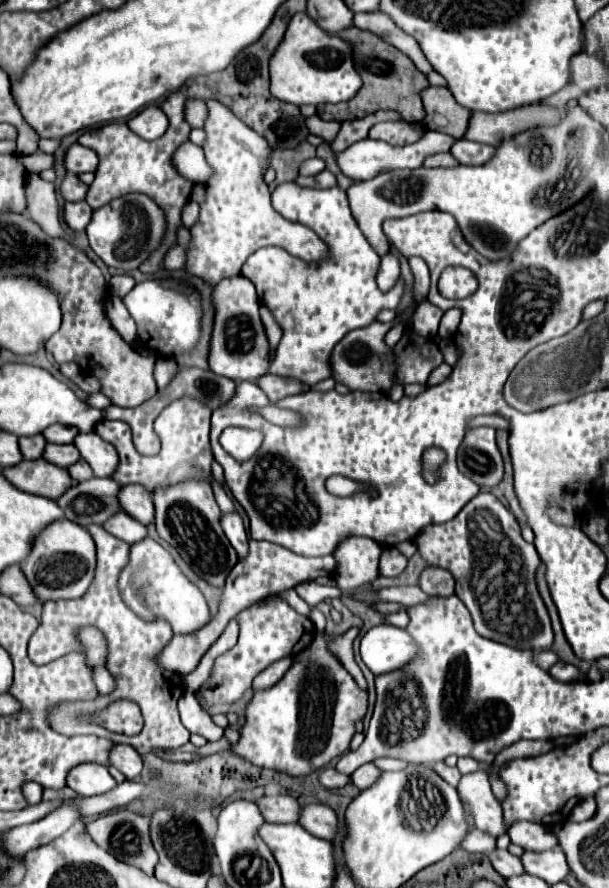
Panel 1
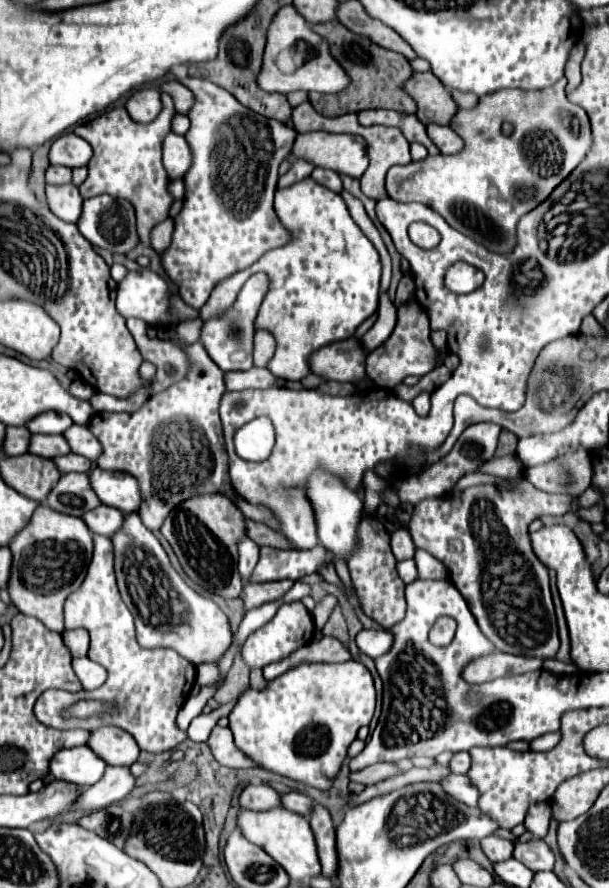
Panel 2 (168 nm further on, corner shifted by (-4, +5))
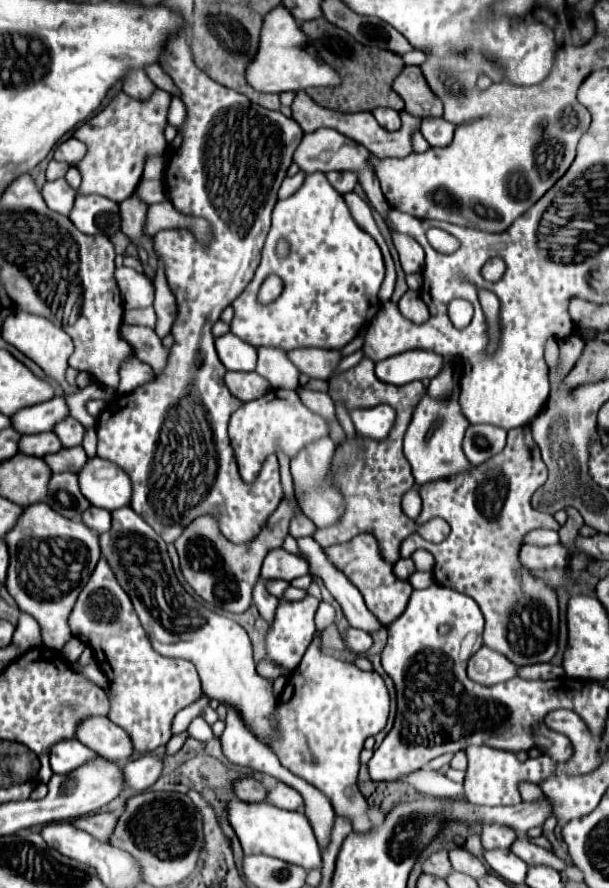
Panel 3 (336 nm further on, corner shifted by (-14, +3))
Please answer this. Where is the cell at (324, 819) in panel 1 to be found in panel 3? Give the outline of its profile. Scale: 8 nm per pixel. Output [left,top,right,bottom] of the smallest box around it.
[267,783,303,811]

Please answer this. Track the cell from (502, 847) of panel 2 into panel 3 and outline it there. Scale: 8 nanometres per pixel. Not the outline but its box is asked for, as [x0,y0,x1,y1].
[481,823,517,849]

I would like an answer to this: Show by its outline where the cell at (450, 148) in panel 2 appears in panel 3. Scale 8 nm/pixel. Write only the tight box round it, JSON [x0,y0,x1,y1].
[419,117,453,147]

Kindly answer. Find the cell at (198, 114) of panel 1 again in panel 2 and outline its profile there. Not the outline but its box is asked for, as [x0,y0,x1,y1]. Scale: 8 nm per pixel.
[161,81,193,115]

